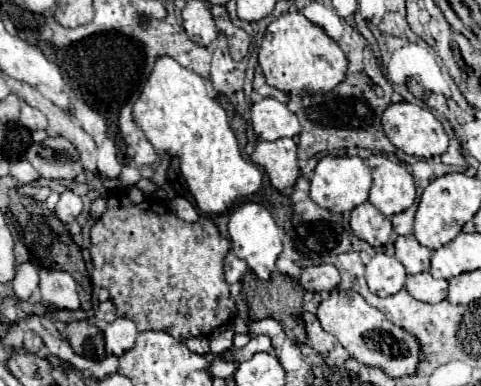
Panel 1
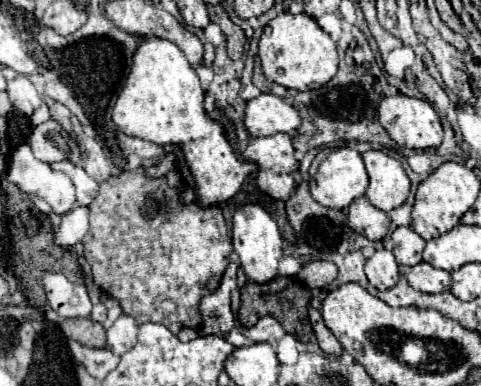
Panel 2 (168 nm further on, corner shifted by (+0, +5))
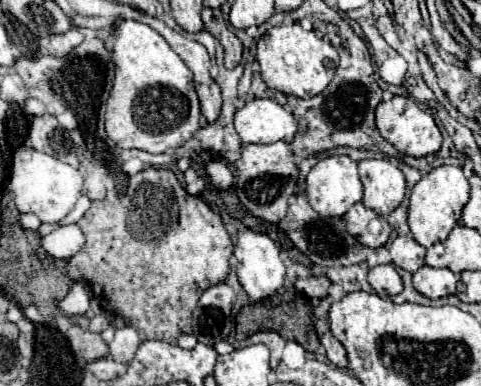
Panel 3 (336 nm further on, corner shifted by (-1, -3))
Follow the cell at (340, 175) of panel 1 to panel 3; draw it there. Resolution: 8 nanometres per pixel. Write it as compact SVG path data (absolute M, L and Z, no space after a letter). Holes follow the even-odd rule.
M329 156L319 160L307 174L305 184L307 184L307 198L311 208L325 218L343 216L355 202L363 198L363 184L359 180L357 162L353 162L349 156Z

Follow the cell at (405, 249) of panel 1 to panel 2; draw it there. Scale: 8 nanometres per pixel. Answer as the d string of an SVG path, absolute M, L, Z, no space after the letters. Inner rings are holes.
M396 228L392 232L394 256L402 266L416 266L422 262L422 252L426 242L412 228Z

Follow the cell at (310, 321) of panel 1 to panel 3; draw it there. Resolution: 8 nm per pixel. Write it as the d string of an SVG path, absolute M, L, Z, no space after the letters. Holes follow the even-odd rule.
M325 318L317 320L317 322L315 322L315 330L317 330L317 336L319 336L321 344L323 344L325 350L327 350L327 358L329 358L335 366L347 368L347 366L349 366L347 352L345 352L343 344L333 338L333 334L331 334L331 330L329 330L329 322L327 322Z

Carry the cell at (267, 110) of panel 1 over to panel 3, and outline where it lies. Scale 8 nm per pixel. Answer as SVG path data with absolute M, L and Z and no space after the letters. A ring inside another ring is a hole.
M253 98L235 112L235 130L243 144L271 144L277 140L291 142L297 132L297 120L275 100Z

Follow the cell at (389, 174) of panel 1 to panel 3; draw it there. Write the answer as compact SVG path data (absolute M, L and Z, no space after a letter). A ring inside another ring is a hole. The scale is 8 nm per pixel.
M361 160L359 176L365 188L363 204L381 216L391 214L405 198L405 176L389 160Z

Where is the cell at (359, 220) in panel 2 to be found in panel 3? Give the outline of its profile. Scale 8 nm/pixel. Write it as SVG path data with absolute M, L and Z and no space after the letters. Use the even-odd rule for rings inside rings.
M361 202L351 206L351 210L343 218L347 222L347 232L355 236L361 244L369 248L379 248L387 244L391 234L389 222L377 212L365 208Z

